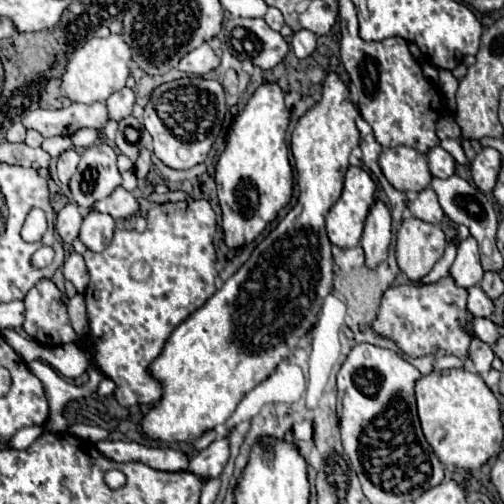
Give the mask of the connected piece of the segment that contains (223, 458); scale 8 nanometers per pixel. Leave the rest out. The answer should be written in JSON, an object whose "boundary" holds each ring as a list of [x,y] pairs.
{"boundary":[[[228,437],[216,439],[214,443],[210,443],[210,447],[202,449],[200,453],[196,453],[190,459],[190,467],[188,471],[196,473],[202,479],[214,479],[222,473],[224,465],[228,463],[230,457],[230,441]]]}

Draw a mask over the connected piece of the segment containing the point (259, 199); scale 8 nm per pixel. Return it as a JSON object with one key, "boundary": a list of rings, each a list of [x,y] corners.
{"boundary":[[[276,83],[260,85],[234,123],[234,133],[216,165],[224,241],[232,249],[254,241],[292,197],[292,167],[286,145],[288,125],[290,109],[284,105],[284,91]]]}

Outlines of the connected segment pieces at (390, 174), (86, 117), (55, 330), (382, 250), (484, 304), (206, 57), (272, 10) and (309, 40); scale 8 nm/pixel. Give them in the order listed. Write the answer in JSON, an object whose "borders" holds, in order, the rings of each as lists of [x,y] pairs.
{"borders":[[[[412,147],[384,149],[380,155],[380,169],[384,177],[404,193],[418,193],[430,185],[430,169],[426,157]]],[[[70,103],[62,109],[36,109],[24,115],[22,123],[26,129],[38,131],[42,137],[56,135],[74,135],[82,127],[104,129],[106,125],[106,107],[104,103]]],[[[52,279],[36,283],[26,299],[26,321],[24,331],[42,345],[62,345],[76,339],[76,331],[70,325],[62,293]]],[[[376,201],[370,209],[370,215],[364,225],[362,235],[362,249],[366,267],[374,269],[388,257],[388,247],[392,241],[392,225],[390,225],[390,211],[382,201]]],[[[478,285],[470,287],[468,291],[470,291],[470,295],[468,295],[468,311],[474,317],[490,317],[494,313],[494,301]]],[[[202,43],[198,49],[186,53],[180,59],[178,69],[184,73],[194,73],[194,75],[204,75],[212,69],[216,69],[220,65],[220,59],[216,57],[216,53],[212,51],[212,47],[208,43]]],[[[268,7],[268,13],[264,15],[264,19],[266,19],[266,23],[268,23],[274,31],[280,31],[282,25],[284,25],[284,17],[282,17],[282,13],[280,13],[276,7]]],[[[298,31],[292,37],[292,49],[298,59],[306,59],[314,49],[316,49],[316,35],[312,31]]]]}

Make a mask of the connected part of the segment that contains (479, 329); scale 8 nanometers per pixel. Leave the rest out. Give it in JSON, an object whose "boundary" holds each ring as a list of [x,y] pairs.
{"boundary":[[[488,318],[475,319],[472,330],[476,337],[489,345],[493,344],[499,337],[497,326]]]}

